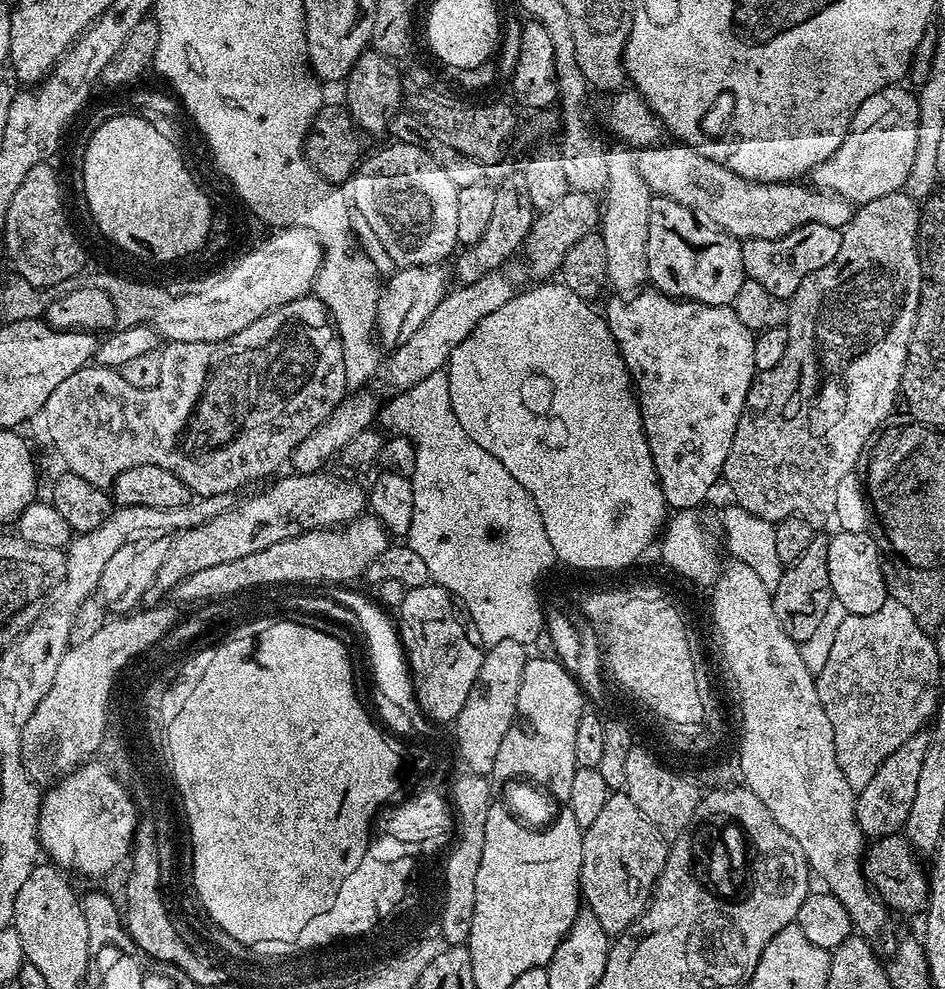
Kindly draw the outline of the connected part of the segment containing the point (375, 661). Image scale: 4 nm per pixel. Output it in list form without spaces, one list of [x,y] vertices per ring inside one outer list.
[[[344,586],[335,587],[332,590],[332,596],[340,605],[350,610],[356,618],[358,628],[366,644],[370,670],[376,686],[374,687],[375,691],[389,699],[404,712],[411,714],[414,728],[416,730],[422,729],[423,724],[426,724],[426,718],[423,713],[419,712],[417,706],[412,677],[409,674],[407,660],[404,659],[404,648],[401,646],[395,621],[372,598],[370,600],[368,597],[350,589]]]

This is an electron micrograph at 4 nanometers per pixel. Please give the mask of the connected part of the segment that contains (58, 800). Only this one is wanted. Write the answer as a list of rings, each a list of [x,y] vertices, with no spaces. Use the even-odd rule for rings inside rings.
[[[85,761],[64,779],[57,781],[44,795],[40,803],[39,834],[41,849],[63,871],[84,876],[102,876],[112,871],[118,863],[129,857],[133,849],[134,834],[139,816],[136,805],[128,802],[126,794],[108,776],[110,770],[105,761]]]

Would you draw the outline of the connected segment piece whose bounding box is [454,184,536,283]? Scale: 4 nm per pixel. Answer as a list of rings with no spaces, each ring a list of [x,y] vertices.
[[[512,184],[499,185],[494,198],[493,217],[486,226],[486,233],[478,242],[467,245],[458,255],[454,272],[459,283],[478,282],[494,269],[503,267],[515,251],[523,247],[524,240],[528,237],[530,226],[536,217],[536,210],[529,202],[528,195]]]

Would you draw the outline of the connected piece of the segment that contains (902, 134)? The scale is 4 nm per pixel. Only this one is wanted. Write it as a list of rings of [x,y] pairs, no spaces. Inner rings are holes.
[[[893,86],[870,94],[852,119],[842,146],[810,174],[815,187],[838,194],[859,206],[874,198],[901,191],[914,164],[918,147],[919,102],[917,93]]]

